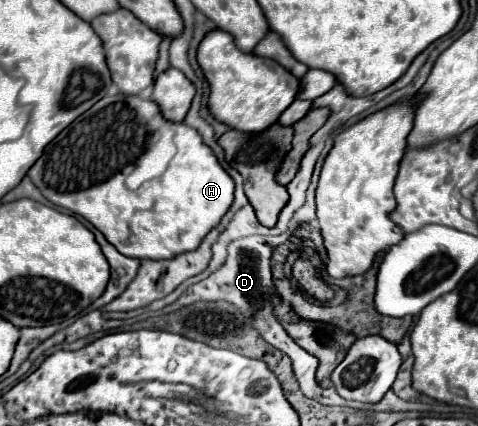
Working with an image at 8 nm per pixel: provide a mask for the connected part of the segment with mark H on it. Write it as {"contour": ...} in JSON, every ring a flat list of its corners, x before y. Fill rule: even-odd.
{"contour":[[122,93,114,97,102,97,96,101,96,105,92,105,92,109,88,109,88,113,82,113,82,117,68,125,68,129,60,131,58,137,44,147,44,153,36,159,26,175,50,203,82,215,98,231,102,231,122,255,136,259,170,259,178,253,196,249,206,233,220,223,234,199,234,181,218,165,214,153,202,143,196,129,190,129,184,123,166,121,158,105,150,99],[160,127,174,131,176,155,160,177,142,183,136,191,130,191,124,181,136,169,136,159,142,155,146,143,156,139,156,129]]}

